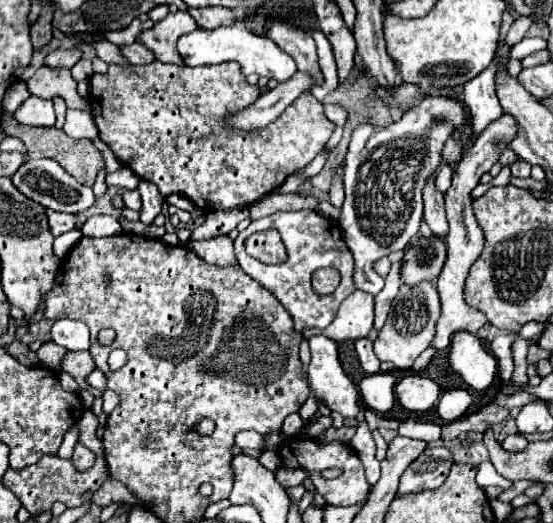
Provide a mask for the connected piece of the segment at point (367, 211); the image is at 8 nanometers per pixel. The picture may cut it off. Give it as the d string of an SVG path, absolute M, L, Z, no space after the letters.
M439 95L425 97L421 105L407 111L399 121L387 127L359 123L353 129L351 143L345 155L343 185L345 203L341 207L339 227L355 259L355 287L377 295L383 289L383 277L373 269L373 263L383 255L397 251L397 245L407 245L417 235L423 219L421 189L425 179L441 165L441 149L445 141L465 123L465 109L455 99Z

